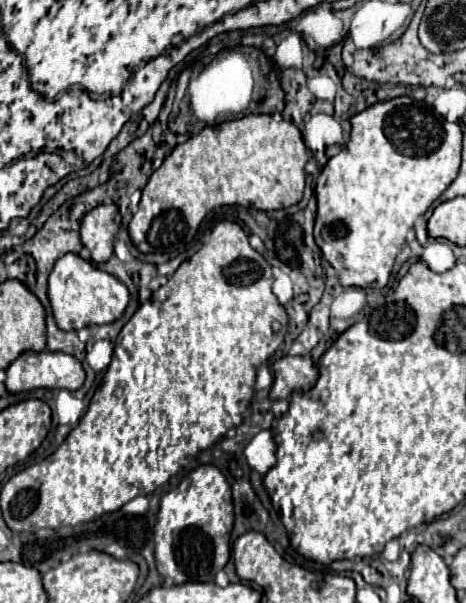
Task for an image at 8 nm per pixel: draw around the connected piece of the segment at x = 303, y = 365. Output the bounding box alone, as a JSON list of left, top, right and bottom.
[271,355,319,399]

